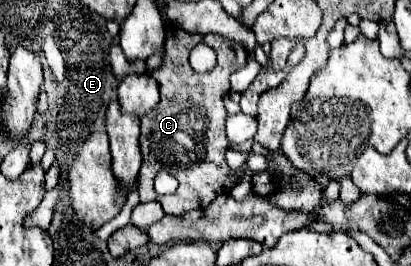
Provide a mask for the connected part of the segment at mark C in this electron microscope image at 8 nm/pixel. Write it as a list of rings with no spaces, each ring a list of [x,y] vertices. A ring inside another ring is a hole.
[[[177,26],[165,30],[165,58],[151,76],[161,86],[161,102],[141,118],[141,154],[143,166],[139,172],[141,202],[159,202],[165,214],[181,216],[193,208],[205,208],[215,196],[229,192],[235,184],[231,168],[225,162],[225,116],[223,96],[229,94],[229,76],[245,66],[247,52],[239,42],[227,40],[219,34],[189,34]],[[195,44],[207,44],[217,52],[217,64],[209,72],[195,72],[189,64],[189,52]],[[159,170],[167,170],[179,180],[179,188],[171,196],[159,196],[153,190],[153,178]]]

